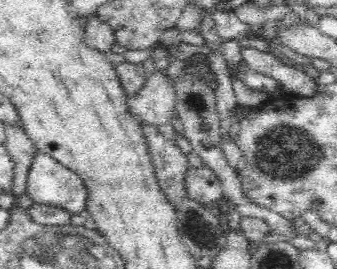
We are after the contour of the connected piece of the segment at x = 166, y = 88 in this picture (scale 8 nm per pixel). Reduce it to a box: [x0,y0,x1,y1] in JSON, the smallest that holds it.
[125,71,176,127]

